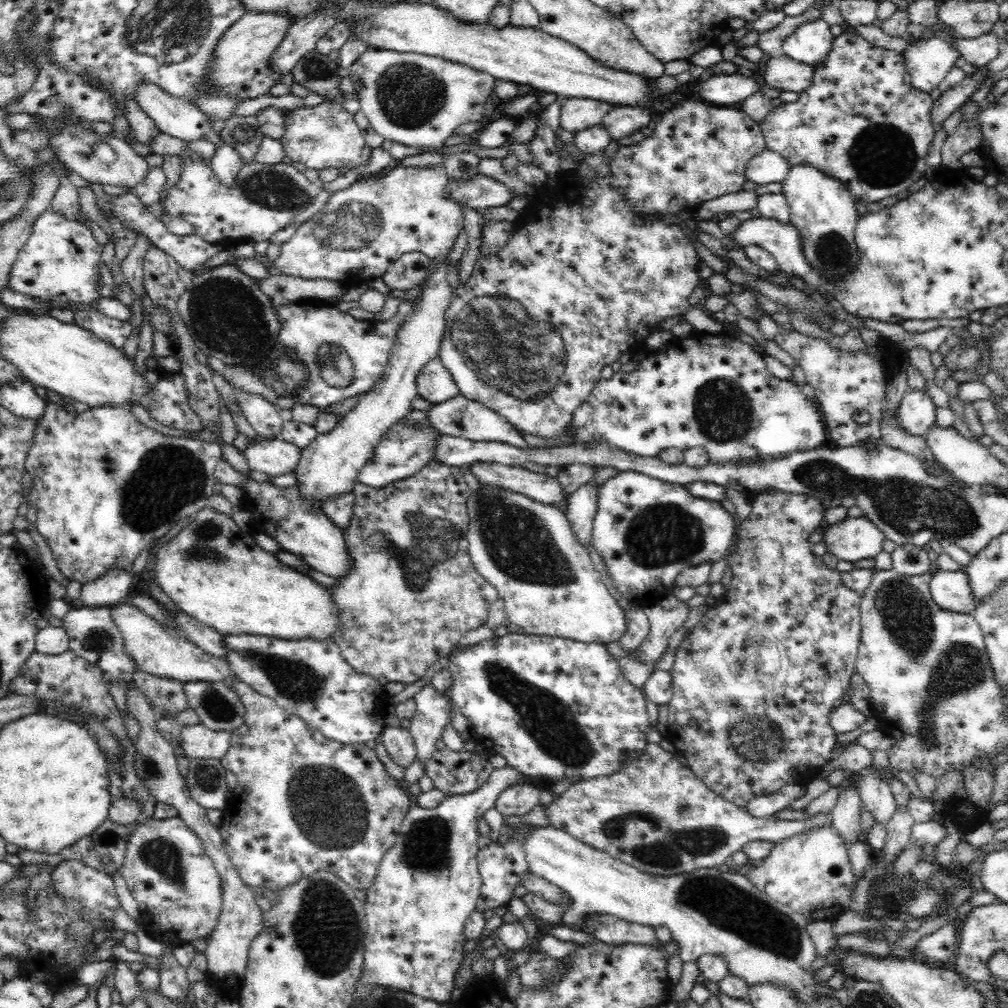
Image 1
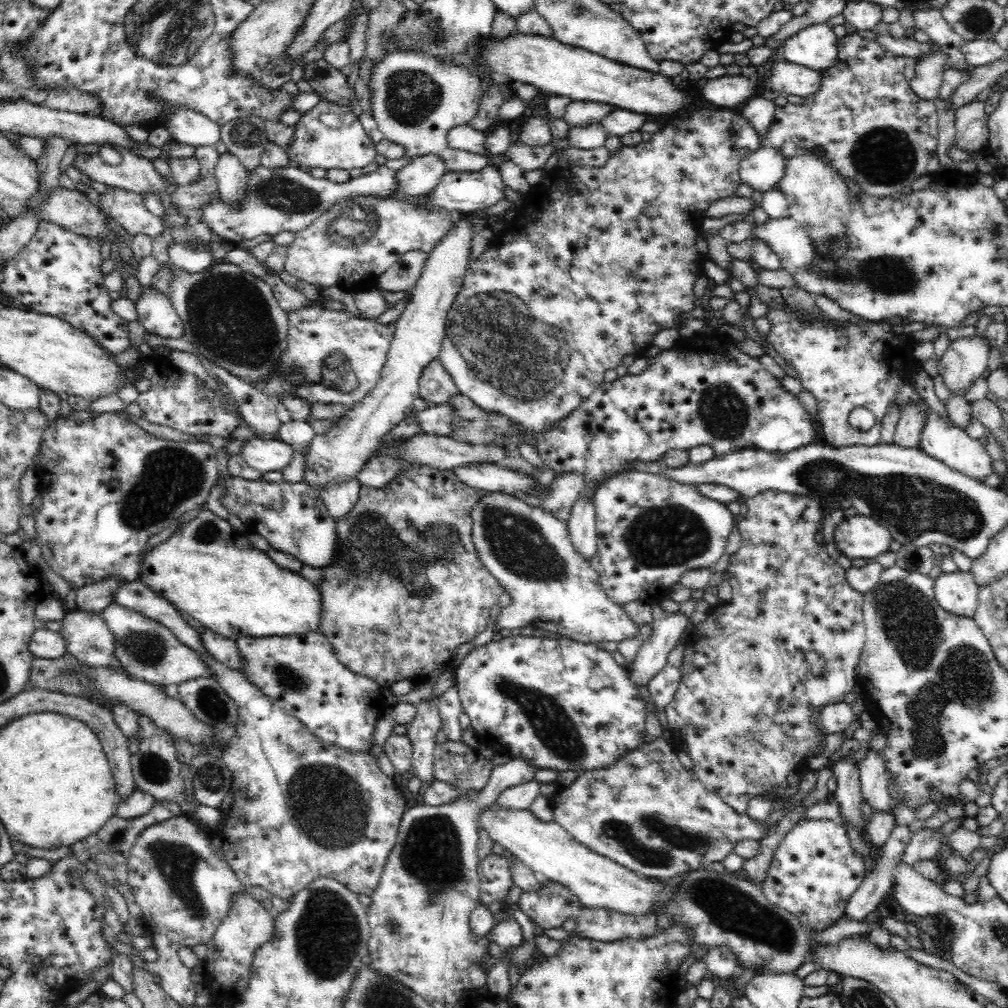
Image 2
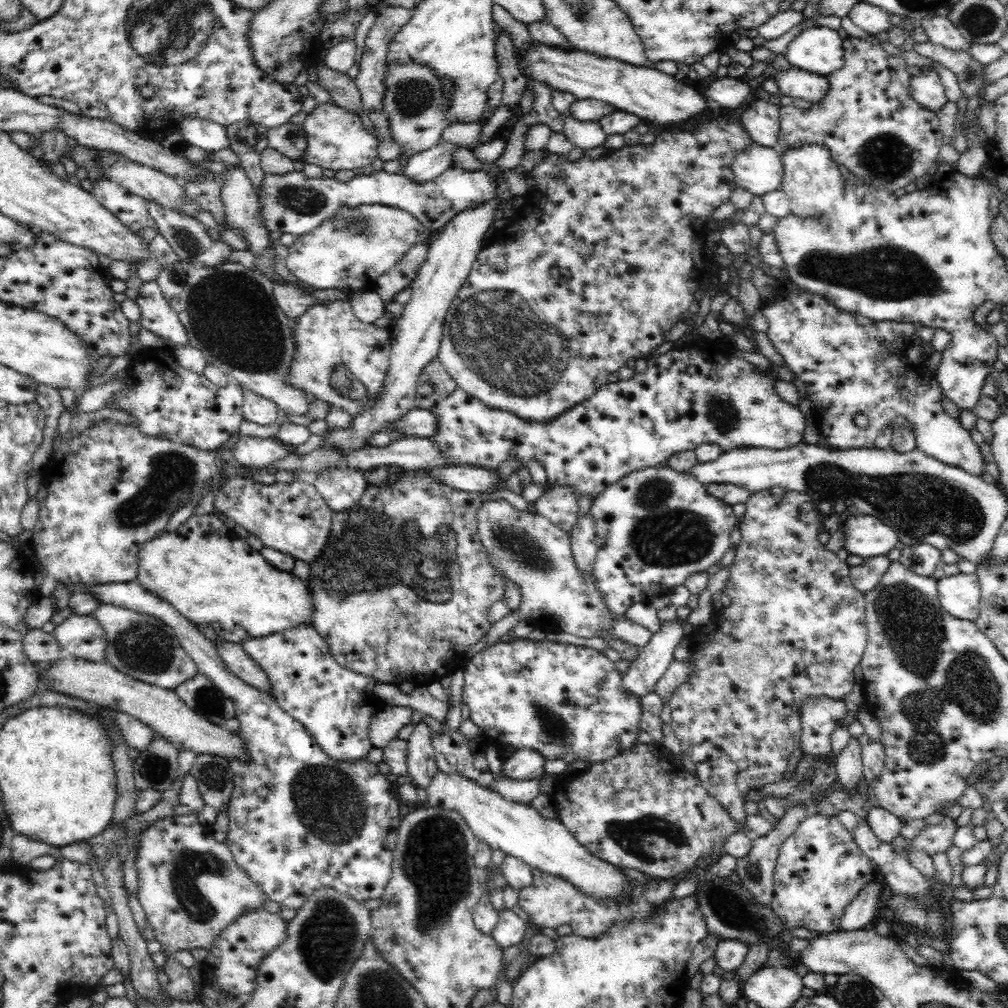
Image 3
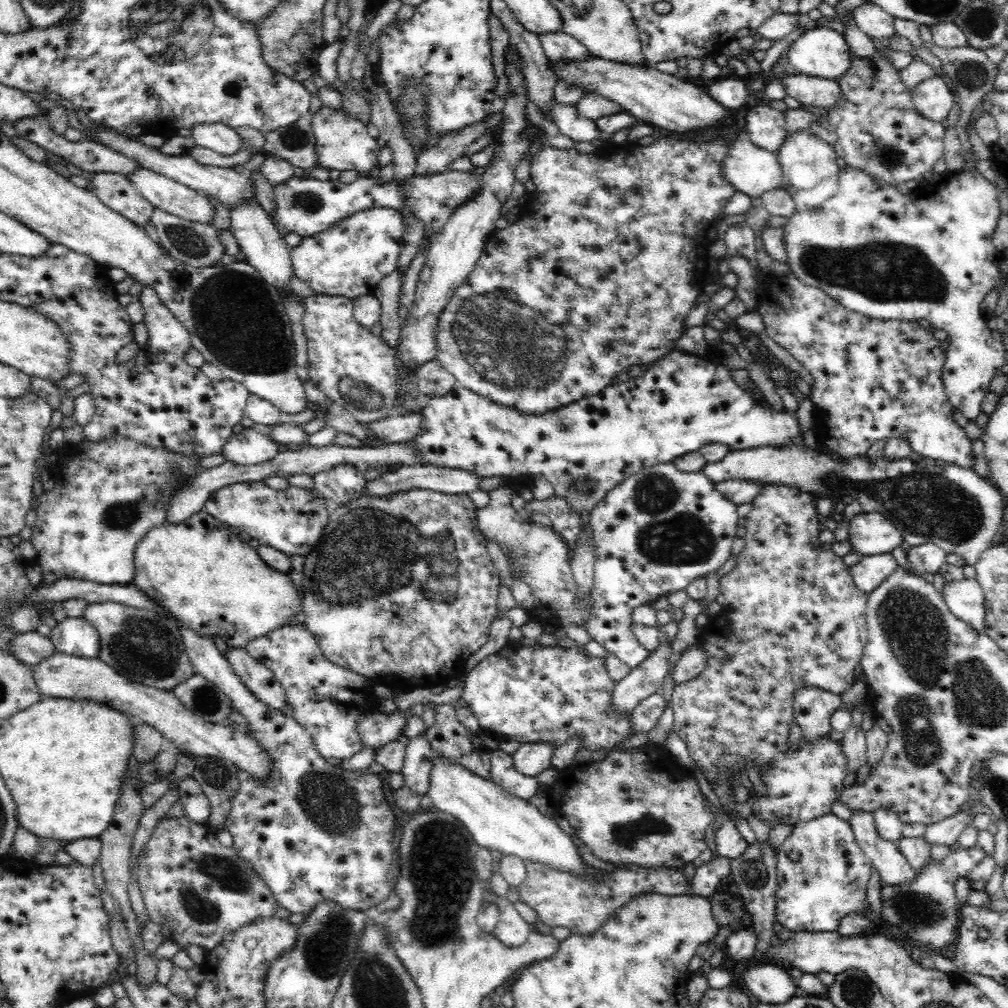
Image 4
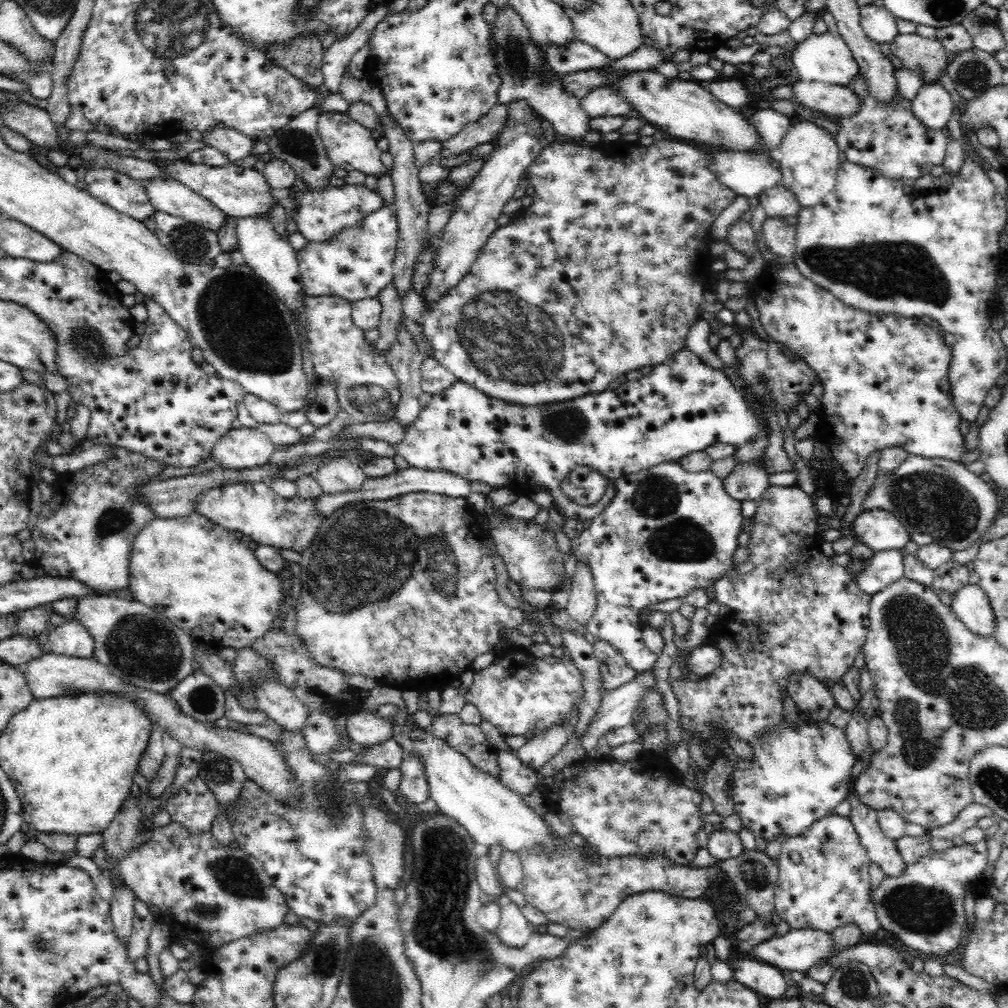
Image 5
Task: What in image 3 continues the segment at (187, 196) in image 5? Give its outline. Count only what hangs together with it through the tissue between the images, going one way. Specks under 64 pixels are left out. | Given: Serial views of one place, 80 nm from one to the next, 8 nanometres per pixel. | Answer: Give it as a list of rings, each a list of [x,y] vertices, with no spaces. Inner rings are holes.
[[[96,149],[96,159],[98,159],[96,167],[99,170],[100,177],[104,177],[117,185],[123,186],[124,189],[136,197],[145,198],[147,201],[152,200],[161,204],[166,209],[178,208],[178,210],[184,210],[185,214],[189,214],[189,216],[192,216],[192,214],[196,215],[198,210],[201,209],[196,203],[190,203],[188,205],[182,199],[182,187],[172,177],[151,166],[144,166],[144,164],[140,164],[139,162],[132,162],[125,156],[116,156],[106,150]]]

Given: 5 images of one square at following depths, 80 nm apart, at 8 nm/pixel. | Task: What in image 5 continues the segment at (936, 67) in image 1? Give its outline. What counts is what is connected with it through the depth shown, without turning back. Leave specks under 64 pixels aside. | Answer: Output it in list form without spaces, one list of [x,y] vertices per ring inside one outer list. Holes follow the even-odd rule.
[[[940,81],[924,82],[911,100],[911,109],[932,129],[944,129],[952,114],[952,97]]]

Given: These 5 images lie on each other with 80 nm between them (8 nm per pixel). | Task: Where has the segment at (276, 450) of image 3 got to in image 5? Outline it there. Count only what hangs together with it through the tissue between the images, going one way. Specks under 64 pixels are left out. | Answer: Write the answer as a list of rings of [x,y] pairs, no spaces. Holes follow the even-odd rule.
[[[241,427],[227,432],[211,452],[219,466],[243,470],[269,462],[278,449],[271,438],[257,428]]]

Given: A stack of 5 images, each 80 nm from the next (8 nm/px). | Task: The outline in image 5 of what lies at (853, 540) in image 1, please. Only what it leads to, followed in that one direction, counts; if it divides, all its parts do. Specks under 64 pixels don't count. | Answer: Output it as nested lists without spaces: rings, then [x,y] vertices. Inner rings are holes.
[[[884,510],[864,511],[851,525],[852,536],[872,554],[904,549],[909,542],[908,531]]]

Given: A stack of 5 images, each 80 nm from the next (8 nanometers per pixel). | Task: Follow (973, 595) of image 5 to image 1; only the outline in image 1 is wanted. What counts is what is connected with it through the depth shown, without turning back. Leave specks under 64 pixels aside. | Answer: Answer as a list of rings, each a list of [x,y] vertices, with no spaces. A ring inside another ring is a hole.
[[[935,568],[928,588],[932,600],[939,608],[959,614],[974,613],[972,589],[968,583],[968,575],[963,570],[948,571]]]

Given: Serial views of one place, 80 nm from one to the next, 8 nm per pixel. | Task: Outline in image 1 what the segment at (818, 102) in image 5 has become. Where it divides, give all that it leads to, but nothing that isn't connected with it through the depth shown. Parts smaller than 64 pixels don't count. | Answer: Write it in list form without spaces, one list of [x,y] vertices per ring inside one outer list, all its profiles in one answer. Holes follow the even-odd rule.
[[[782,54],[780,57],[771,57],[766,62],[764,81],[767,86],[776,90],[794,90],[802,94],[813,78],[813,67],[796,62]]]

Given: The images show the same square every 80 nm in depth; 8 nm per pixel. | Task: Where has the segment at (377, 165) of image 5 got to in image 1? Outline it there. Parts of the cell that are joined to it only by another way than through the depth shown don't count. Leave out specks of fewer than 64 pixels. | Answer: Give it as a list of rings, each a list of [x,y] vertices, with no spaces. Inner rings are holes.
[[[341,100],[323,101],[317,106],[302,106],[287,110],[284,116],[285,132],[280,139],[285,155],[294,162],[302,162],[305,168],[320,170],[322,168],[354,168],[360,164],[367,165],[371,148],[366,146],[365,138],[361,136],[356,122],[341,105]]]

